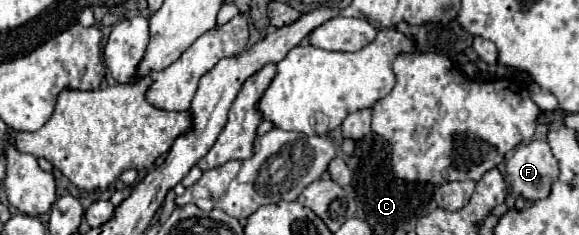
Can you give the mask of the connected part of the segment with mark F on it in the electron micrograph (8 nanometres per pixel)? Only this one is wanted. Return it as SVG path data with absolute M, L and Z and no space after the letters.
M546 141L520 143L506 161L506 181L510 189L528 199L544 199L558 177L558 161Z

